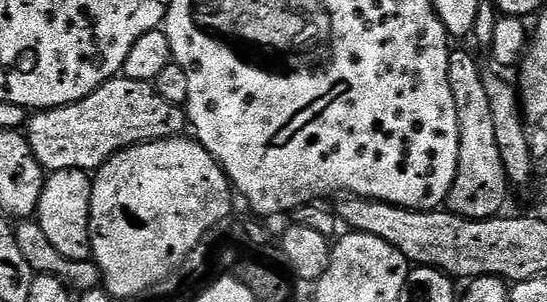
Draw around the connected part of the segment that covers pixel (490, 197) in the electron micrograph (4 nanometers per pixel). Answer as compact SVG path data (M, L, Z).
M458 49L451 50L448 57L448 85L452 85L452 101L456 101L456 117L460 125L460 153L458 154L458 168L456 169L456 177L454 184L450 190L450 197L448 200L449 210L453 211L455 215L462 215L466 219L493 219L503 214L502 206L506 203L506 194L512 191L512 184L506 178L506 170L504 169L504 161L500 157L500 145L496 145L496 121L492 121L492 101L488 101L488 89L484 89L484 81L482 76L484 74L483 68L478 68L478 63L466 51L458 51Z

